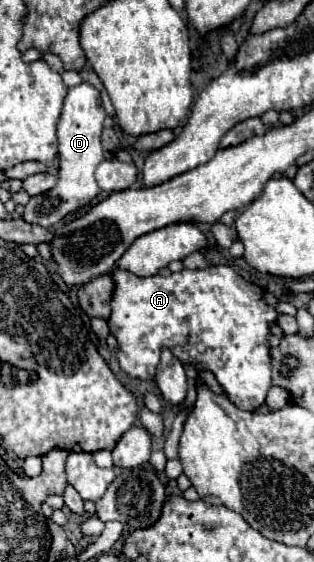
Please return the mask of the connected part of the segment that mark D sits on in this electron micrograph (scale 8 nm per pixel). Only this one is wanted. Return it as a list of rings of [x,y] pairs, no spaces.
[[[81,82],[79,86],[71,86],[67,90],[61,120],[57,126],[59,156],[61,156],[57,186],[51,192],[45,192],[43,196],[31,198],[29,204],[25,206],[23,220],[31,224],[39,224],[43,228],[53,226],[67,214],[89,204],[99,194],[99,186],[95,182],[95,168],[105,160],[105,154],[101,148],[101,130],[103,130],[105,116],[107,114],[101,104],[101,94],[95,86]]]

